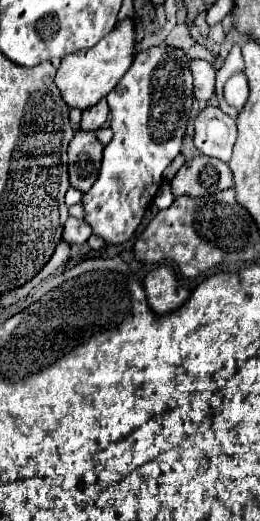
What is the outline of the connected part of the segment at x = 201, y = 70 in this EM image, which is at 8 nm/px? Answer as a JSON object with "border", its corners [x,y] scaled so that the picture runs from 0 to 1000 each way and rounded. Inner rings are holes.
{"border":[[[735,115],[727,131],[742,142],[742,184],[788,200],[827,180],[827,134],[788,115]]]}

